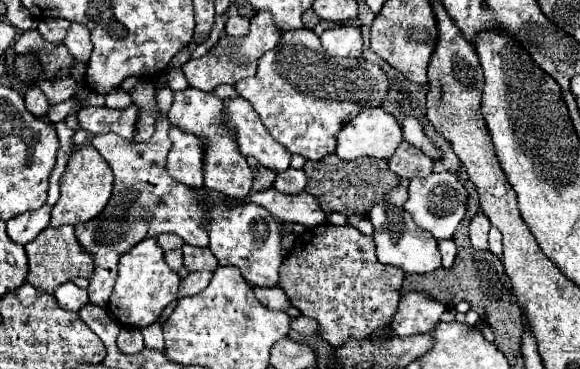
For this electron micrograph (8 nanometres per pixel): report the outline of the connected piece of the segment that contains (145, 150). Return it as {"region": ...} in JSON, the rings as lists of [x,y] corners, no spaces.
{"region":[[[164,87],[156,93],[156,103],[164,117],[156,121],[156,133],[146,143],[130,143],[122,137],[116,137],[116,133],[106,135],[94,135],[92,145],[98,149],[98,153],[106,159],[114,173],[114,187],[112,197],[108,205],[102,209],[98,217],[92,221],[86,221],[82,225],[76,225],[76,237],[80,245],[92,255],[96,271],[90,277],[88,295],[90,303],[98,307],[106,307],[108,297],[112,293],[116,275],[118,275],[118,259],[132,249],[138,241],[146,237],[158,237],[160,233],[176,233],[180,235],[188,245],[196,247],[208,247],[208,233],[204,229],[206,225],[206,205],[194,199],[194,189],[182,185],[166,171],[166,155],[170,151],[170,121],[166,117],[166,111],[170,109],[174,99],[174,93]]]}

